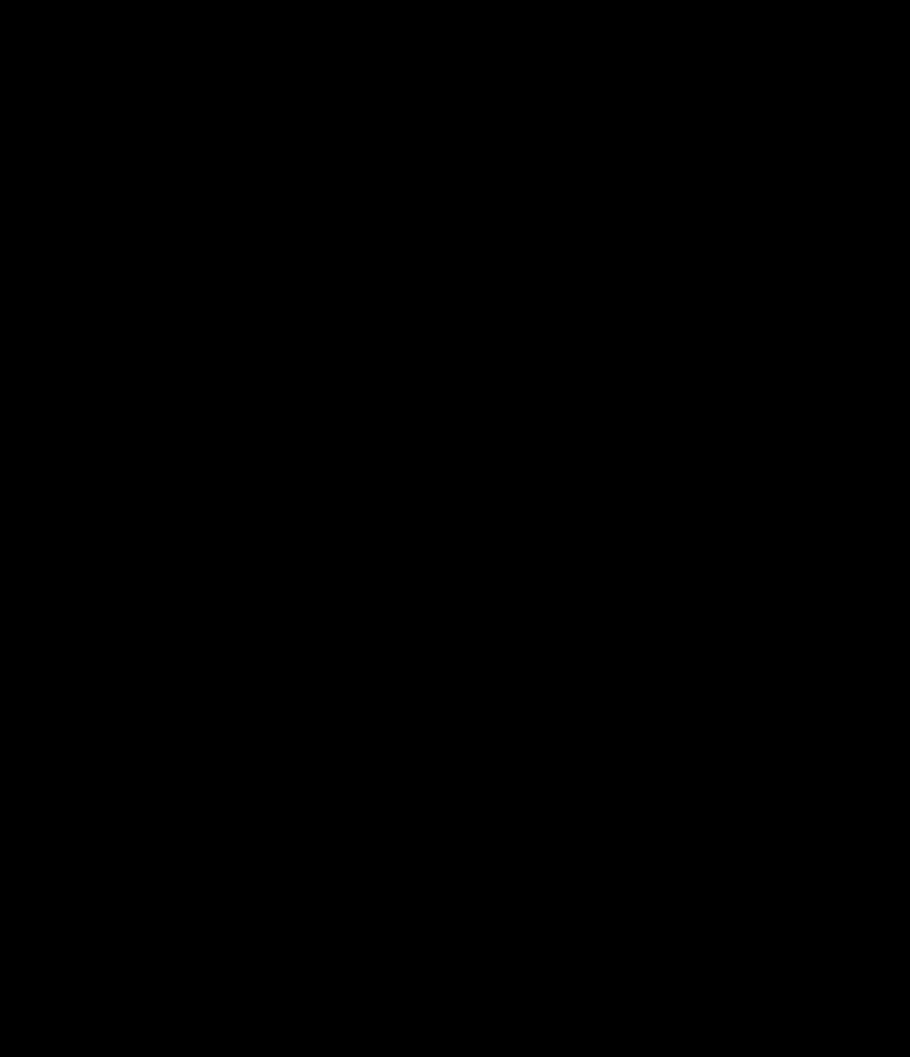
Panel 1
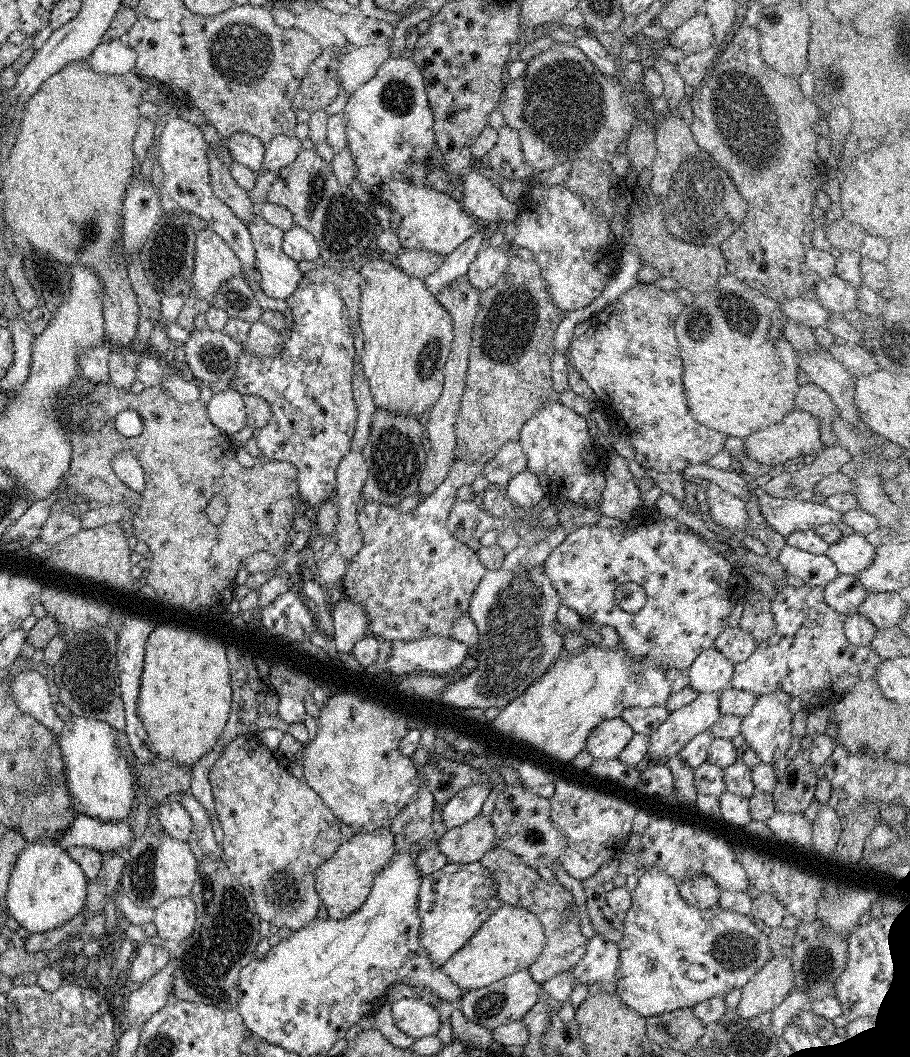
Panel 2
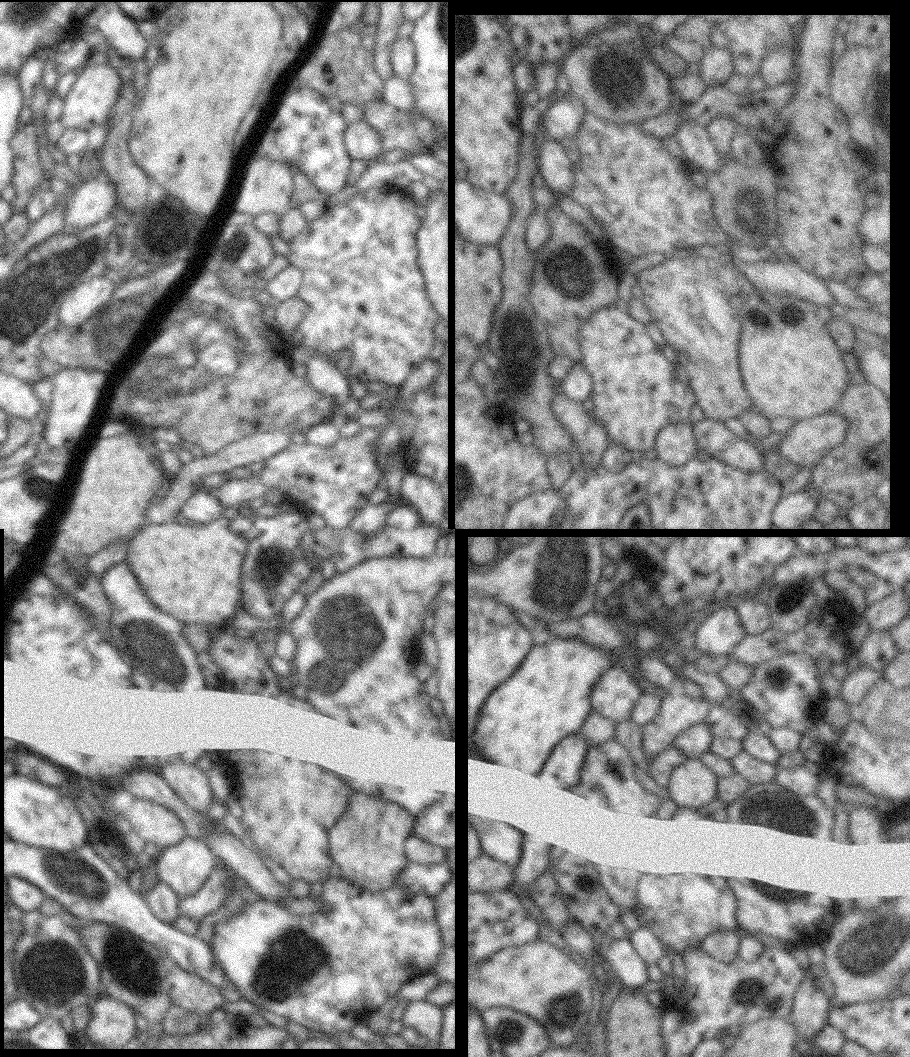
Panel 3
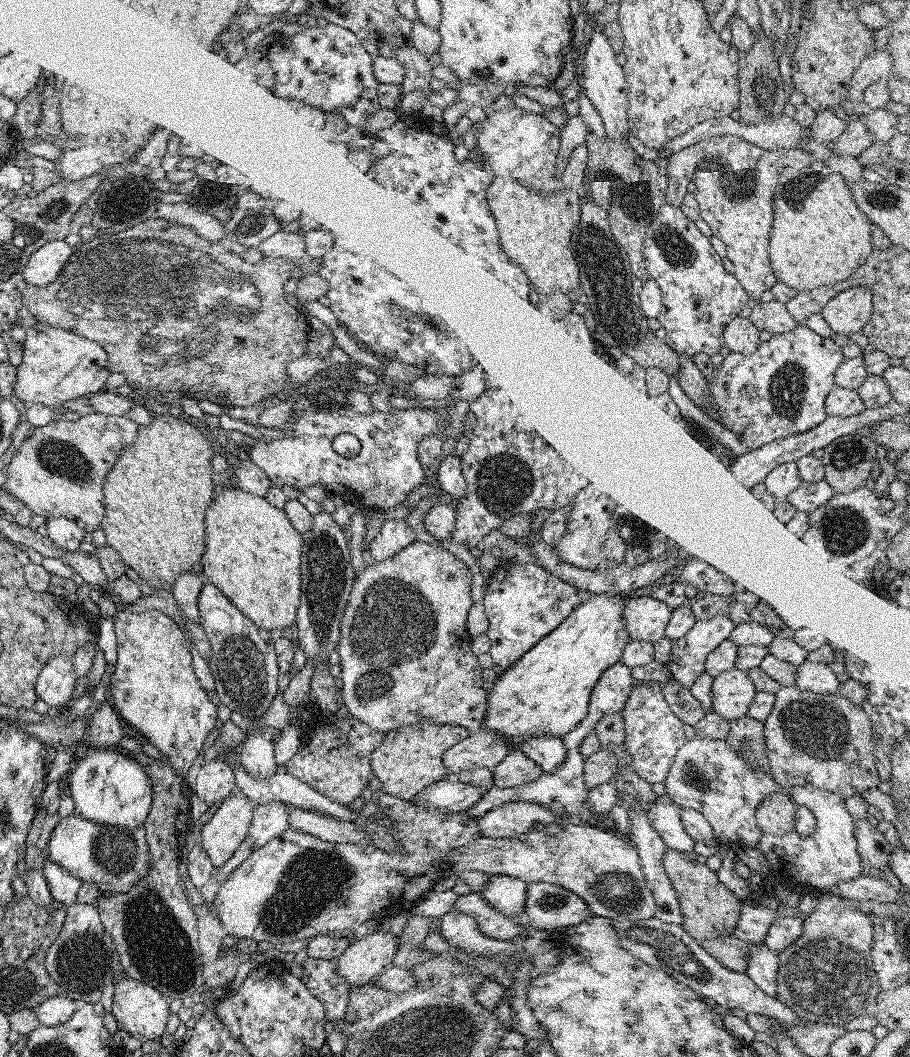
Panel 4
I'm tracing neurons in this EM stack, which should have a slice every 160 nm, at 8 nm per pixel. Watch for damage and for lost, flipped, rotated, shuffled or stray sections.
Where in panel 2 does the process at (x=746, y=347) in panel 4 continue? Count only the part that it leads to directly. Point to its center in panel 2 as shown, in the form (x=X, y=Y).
(x=621, y=498)

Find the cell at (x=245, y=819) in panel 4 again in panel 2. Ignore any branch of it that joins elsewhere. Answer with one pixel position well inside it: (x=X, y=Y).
(x=175, y=920)

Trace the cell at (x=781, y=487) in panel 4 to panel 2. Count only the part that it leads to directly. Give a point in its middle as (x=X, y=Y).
(x=710, y=672)

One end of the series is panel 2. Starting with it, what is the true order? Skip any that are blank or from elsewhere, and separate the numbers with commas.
2, 3, 4

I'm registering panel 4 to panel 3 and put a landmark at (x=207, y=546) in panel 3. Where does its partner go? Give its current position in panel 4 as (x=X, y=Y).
(x=269, y=544)

